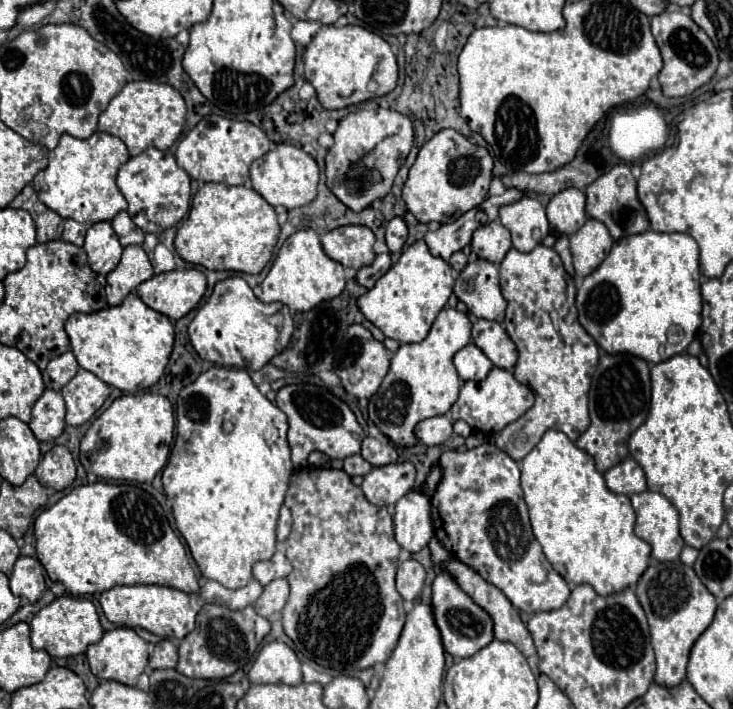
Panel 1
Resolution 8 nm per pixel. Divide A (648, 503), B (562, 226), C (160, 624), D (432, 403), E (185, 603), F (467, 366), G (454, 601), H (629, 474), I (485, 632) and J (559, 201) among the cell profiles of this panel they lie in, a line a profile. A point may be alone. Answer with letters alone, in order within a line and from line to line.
A
B J
C E
D
F
G I
H

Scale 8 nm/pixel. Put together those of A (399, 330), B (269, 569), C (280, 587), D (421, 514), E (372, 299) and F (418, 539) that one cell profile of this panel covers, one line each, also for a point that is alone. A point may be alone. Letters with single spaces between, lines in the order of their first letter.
A E
B
C
D F

